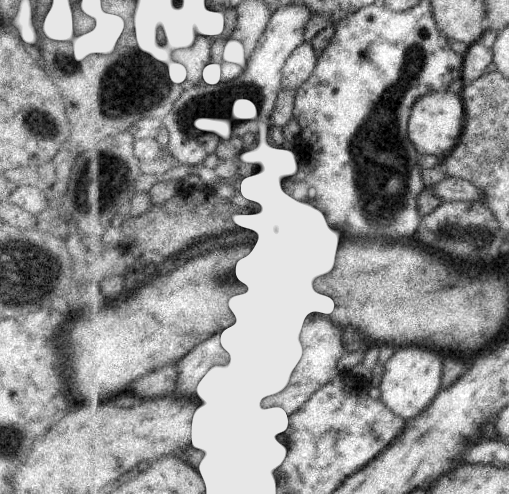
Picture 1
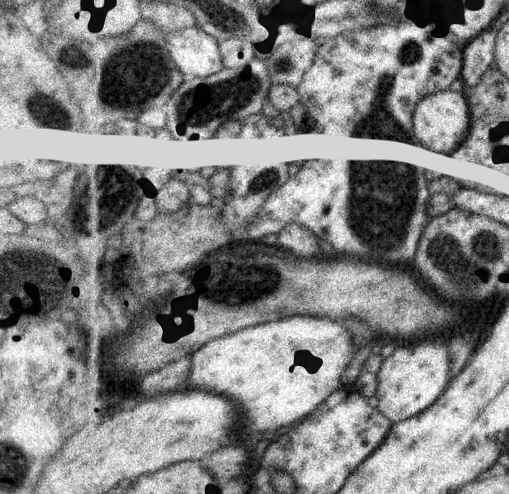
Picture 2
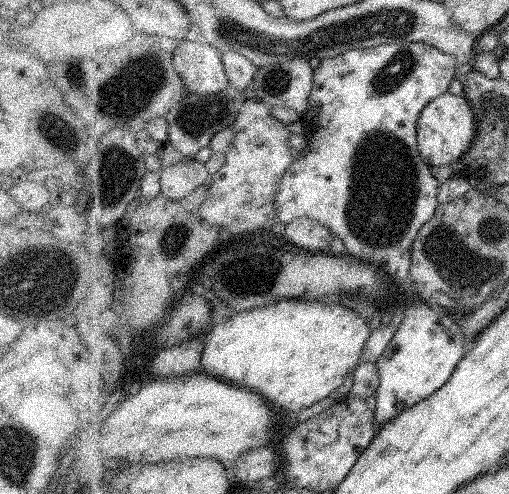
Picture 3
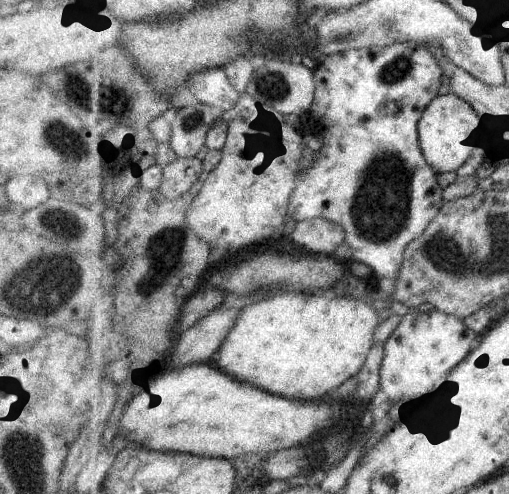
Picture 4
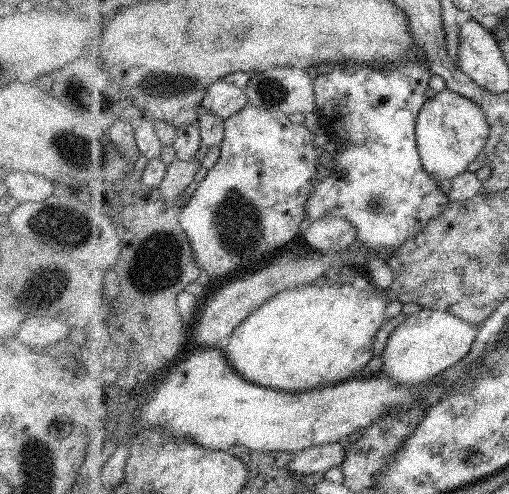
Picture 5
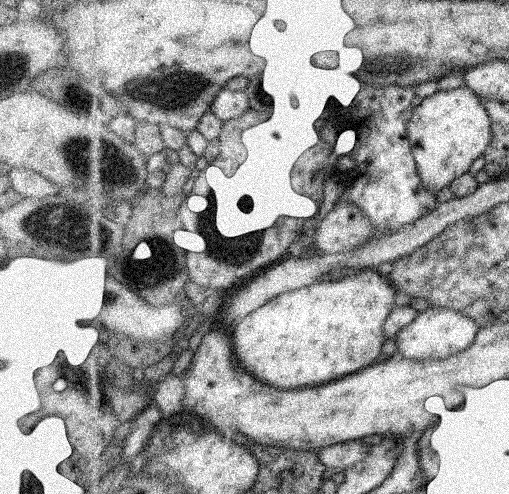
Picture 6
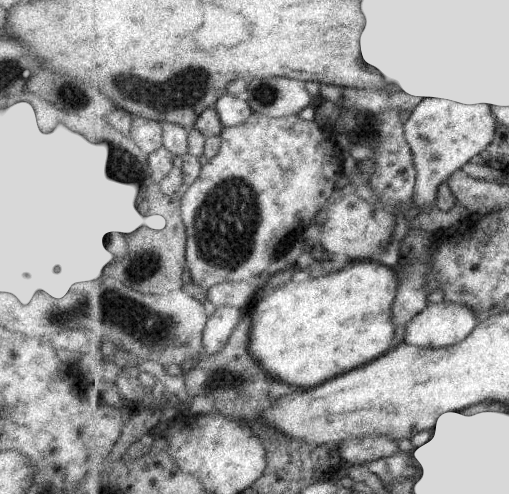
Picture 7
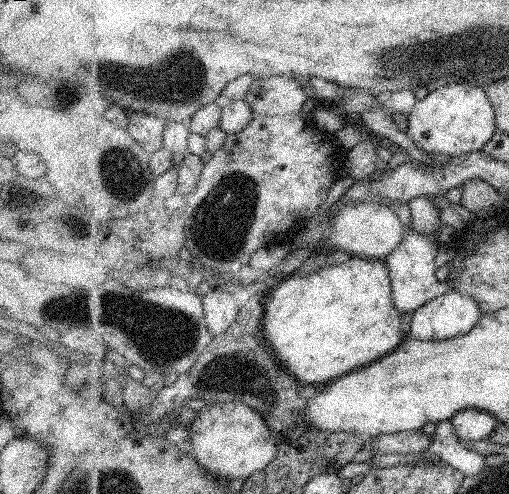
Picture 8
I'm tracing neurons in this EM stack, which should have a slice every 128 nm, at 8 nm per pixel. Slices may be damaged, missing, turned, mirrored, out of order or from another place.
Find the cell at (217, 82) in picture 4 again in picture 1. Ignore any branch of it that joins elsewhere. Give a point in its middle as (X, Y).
(189, 56)

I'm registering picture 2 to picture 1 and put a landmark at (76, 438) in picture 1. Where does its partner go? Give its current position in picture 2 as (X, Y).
(74, 457)

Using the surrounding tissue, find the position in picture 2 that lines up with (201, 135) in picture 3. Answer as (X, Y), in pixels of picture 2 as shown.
(202, 124)

